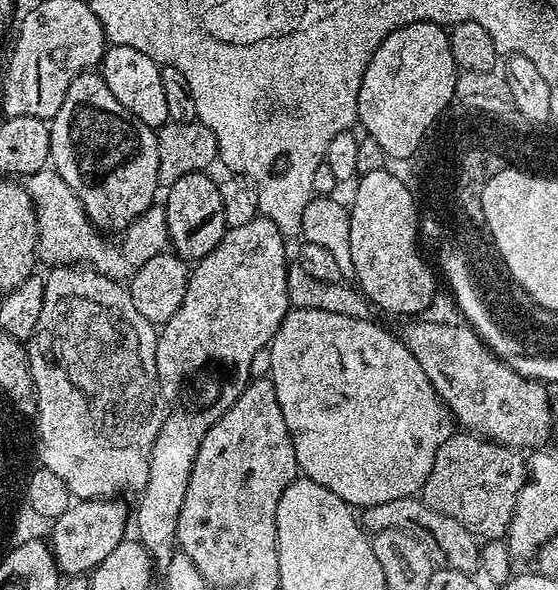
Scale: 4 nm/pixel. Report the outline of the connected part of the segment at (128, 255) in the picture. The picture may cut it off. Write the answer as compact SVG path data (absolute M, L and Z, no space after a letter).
M48 167L39 172L26 176L25 188L35 207L35 218L38 221L38 247L36 254L40 262L47 263L49 267L60 265L81 265L85 264L95 269L99 274L118 281L130 280L133 274L140 267L144 266L153 256L164 252L170 244L168 235L168 223L166 208L161 205L154 205L146 209L134 223L127 226L120 232L120 235L106 237L87 217L83 204L77 199L75 193L54 168Z

